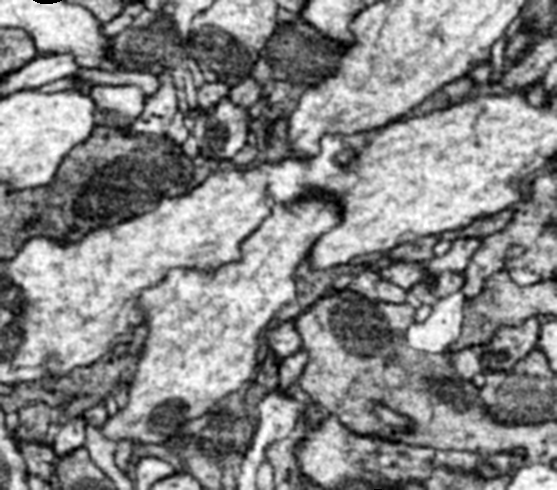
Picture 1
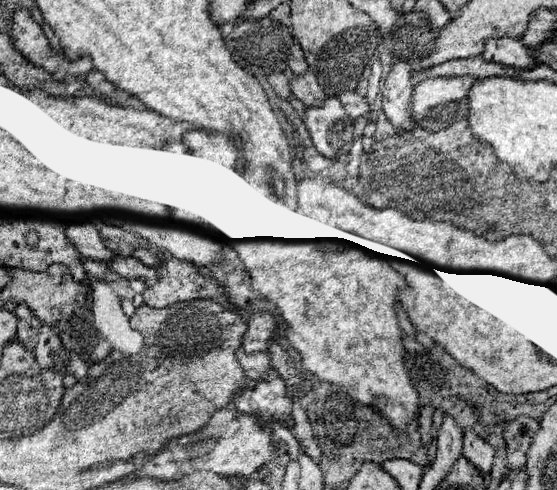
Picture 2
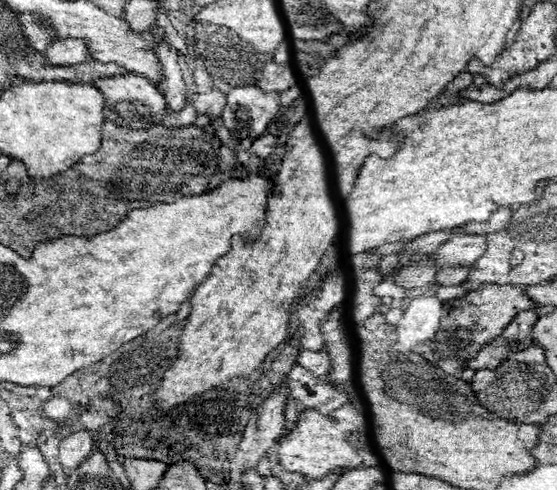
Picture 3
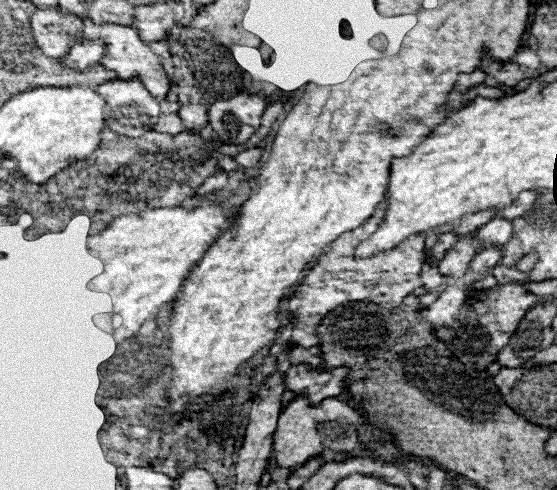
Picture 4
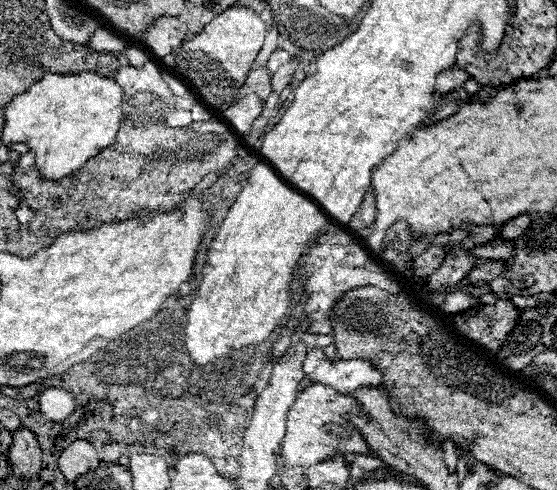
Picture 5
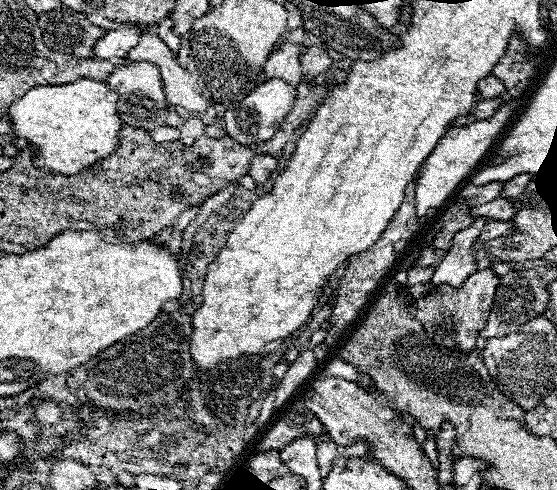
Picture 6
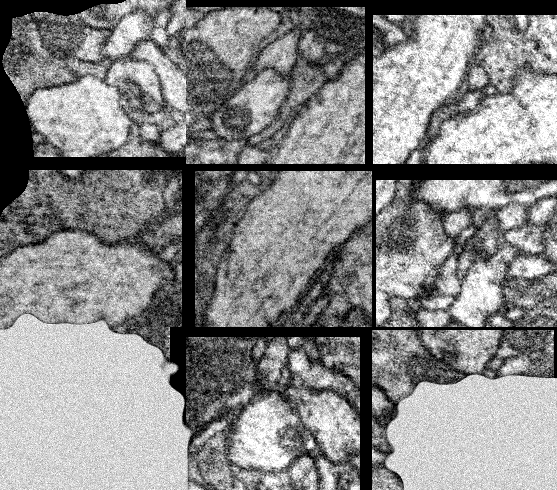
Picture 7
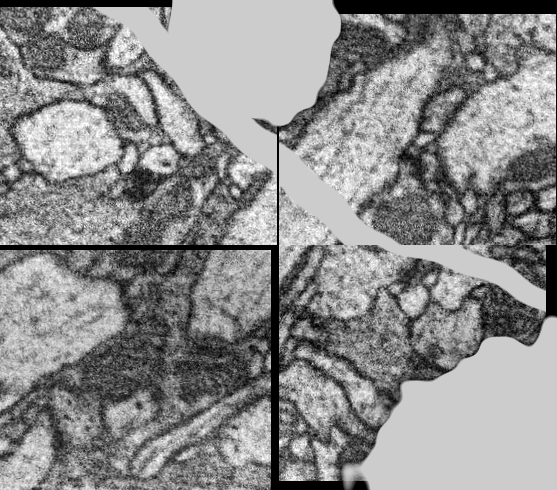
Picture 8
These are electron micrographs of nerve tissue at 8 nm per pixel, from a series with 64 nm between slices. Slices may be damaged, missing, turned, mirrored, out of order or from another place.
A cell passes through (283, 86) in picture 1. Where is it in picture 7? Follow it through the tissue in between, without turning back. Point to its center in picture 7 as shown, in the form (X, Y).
(312, 47)

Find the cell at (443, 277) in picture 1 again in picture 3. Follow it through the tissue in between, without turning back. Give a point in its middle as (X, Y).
(451, 275)

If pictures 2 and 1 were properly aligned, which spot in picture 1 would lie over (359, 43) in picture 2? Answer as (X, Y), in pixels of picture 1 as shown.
(202, 42)

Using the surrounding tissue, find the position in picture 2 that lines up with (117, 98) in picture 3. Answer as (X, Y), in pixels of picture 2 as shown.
(449, 97)

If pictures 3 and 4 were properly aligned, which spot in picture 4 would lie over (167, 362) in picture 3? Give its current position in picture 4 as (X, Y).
(154, 375)

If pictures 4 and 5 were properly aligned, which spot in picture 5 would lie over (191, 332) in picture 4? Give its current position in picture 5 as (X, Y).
(204, 318)

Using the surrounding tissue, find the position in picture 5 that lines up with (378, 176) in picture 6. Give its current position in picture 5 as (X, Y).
(339, 169)

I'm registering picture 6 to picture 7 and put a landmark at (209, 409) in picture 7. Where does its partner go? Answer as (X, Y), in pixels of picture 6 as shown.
(236, 410)

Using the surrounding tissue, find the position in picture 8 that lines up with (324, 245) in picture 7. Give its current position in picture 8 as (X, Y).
(299, 247)

